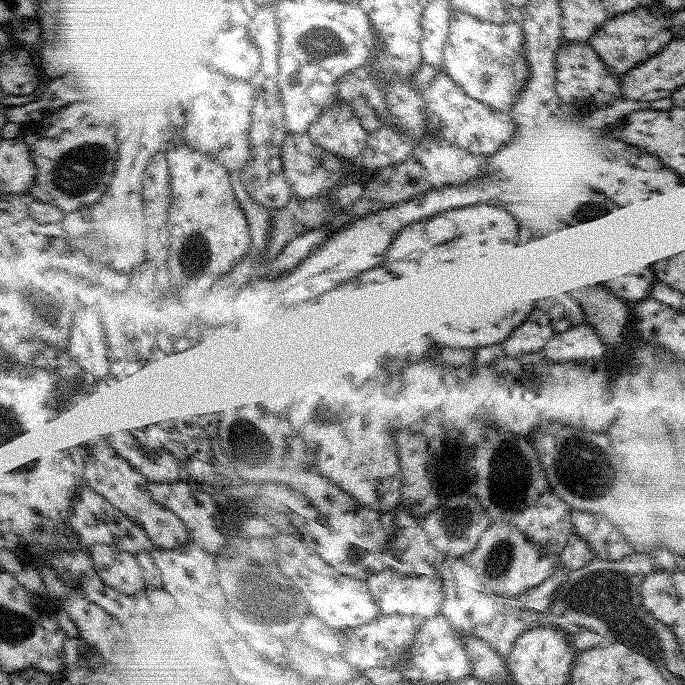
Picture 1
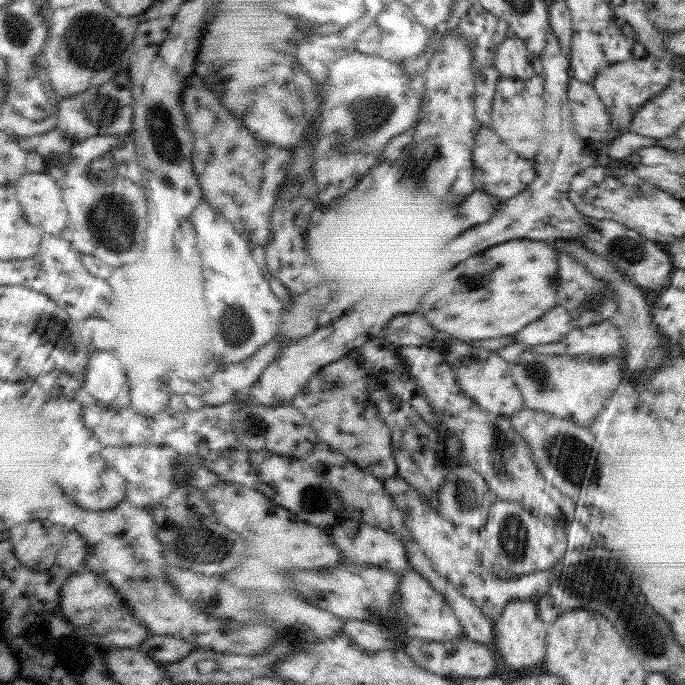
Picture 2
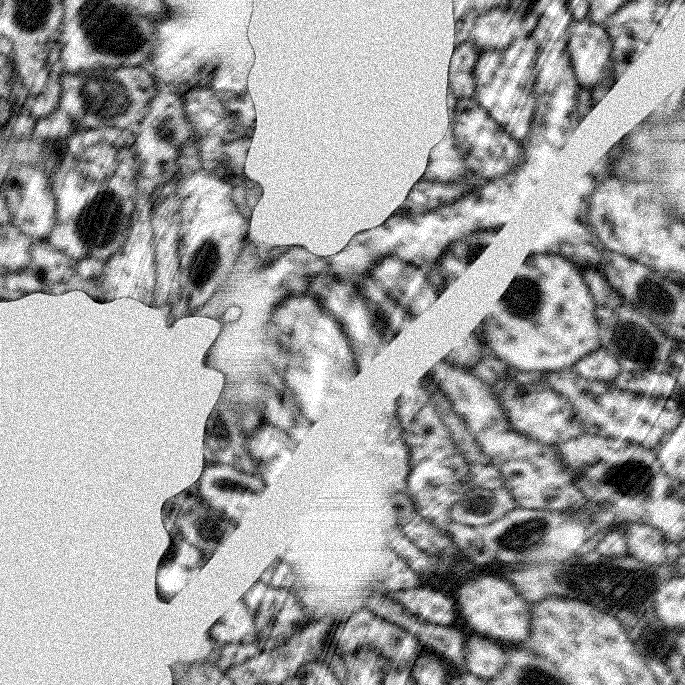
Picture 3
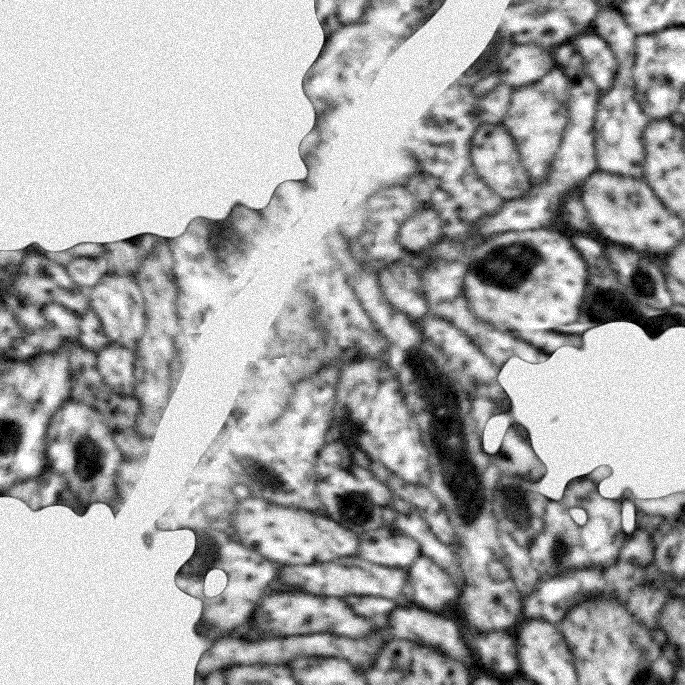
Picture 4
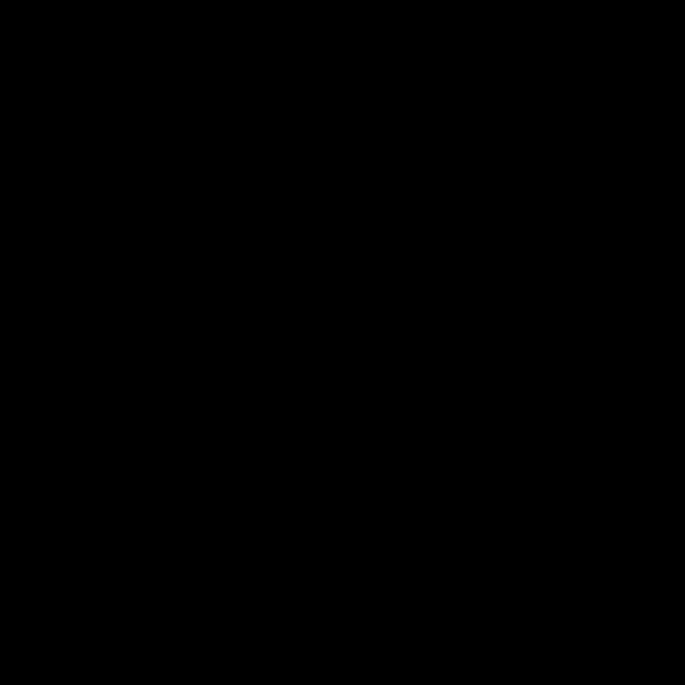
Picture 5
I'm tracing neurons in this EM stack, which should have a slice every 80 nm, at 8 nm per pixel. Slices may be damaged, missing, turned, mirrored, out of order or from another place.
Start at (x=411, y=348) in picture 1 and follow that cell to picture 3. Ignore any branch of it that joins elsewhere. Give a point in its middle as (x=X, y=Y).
(x=409, y=286)

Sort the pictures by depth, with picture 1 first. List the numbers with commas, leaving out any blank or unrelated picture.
1, 2, 3, 4

